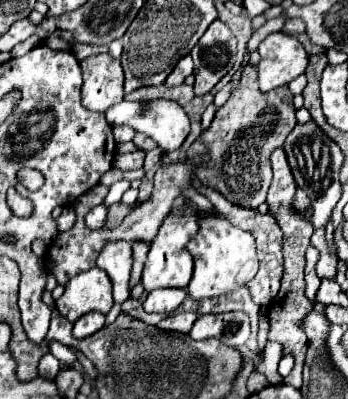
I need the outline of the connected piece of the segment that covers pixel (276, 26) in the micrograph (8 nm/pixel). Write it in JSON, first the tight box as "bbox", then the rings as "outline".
{"bbox":[247,16,285,52],"outline":[[[279,16],[279,18],[267,20],[259,30],[255,30],[255,34],[251,36],[251,40],[249,40],[249,44],[247,44],[247,46],[249,46],[249,52],[253,52],[267,34],[271,34],[271,32],[275,32],[275,30],[281,30],[281,28],[283,28],[283,22],[285,22],[285,20]]]}

